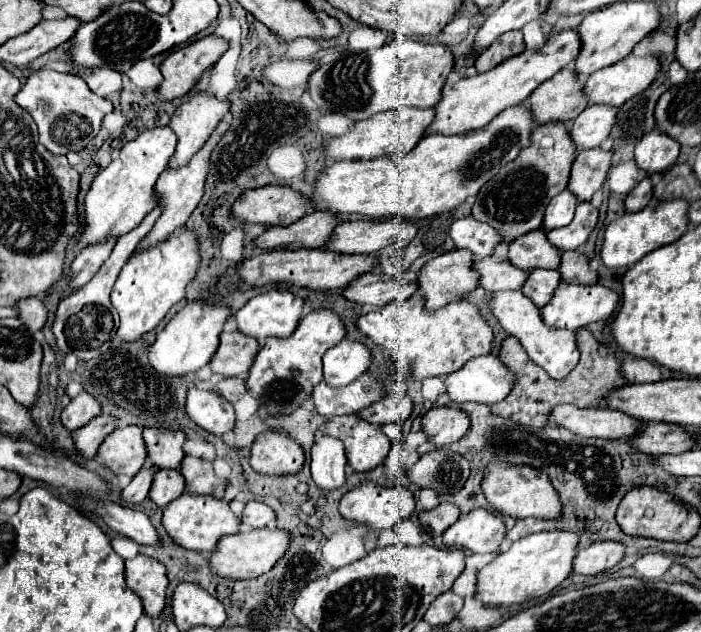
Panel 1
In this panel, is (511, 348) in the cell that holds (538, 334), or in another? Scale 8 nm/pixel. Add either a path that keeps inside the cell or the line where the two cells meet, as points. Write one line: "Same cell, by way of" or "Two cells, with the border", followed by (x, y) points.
Two cells, with the border (509, 335), (516, 337), (528, 353), (528, 356), (549, 374)

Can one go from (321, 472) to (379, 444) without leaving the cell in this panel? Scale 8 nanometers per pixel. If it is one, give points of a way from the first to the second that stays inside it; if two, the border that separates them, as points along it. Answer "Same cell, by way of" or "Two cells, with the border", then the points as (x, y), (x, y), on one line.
Two cells, with the border (319, 433), (321, 435), (337, 438), (338, 440), (341, 440), (344, 443), (348, 470)

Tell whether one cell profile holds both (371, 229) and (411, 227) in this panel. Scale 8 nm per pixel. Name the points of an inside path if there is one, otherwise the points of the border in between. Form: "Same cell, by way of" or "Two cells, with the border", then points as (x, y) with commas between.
Same cell, by way of (392, 231)

